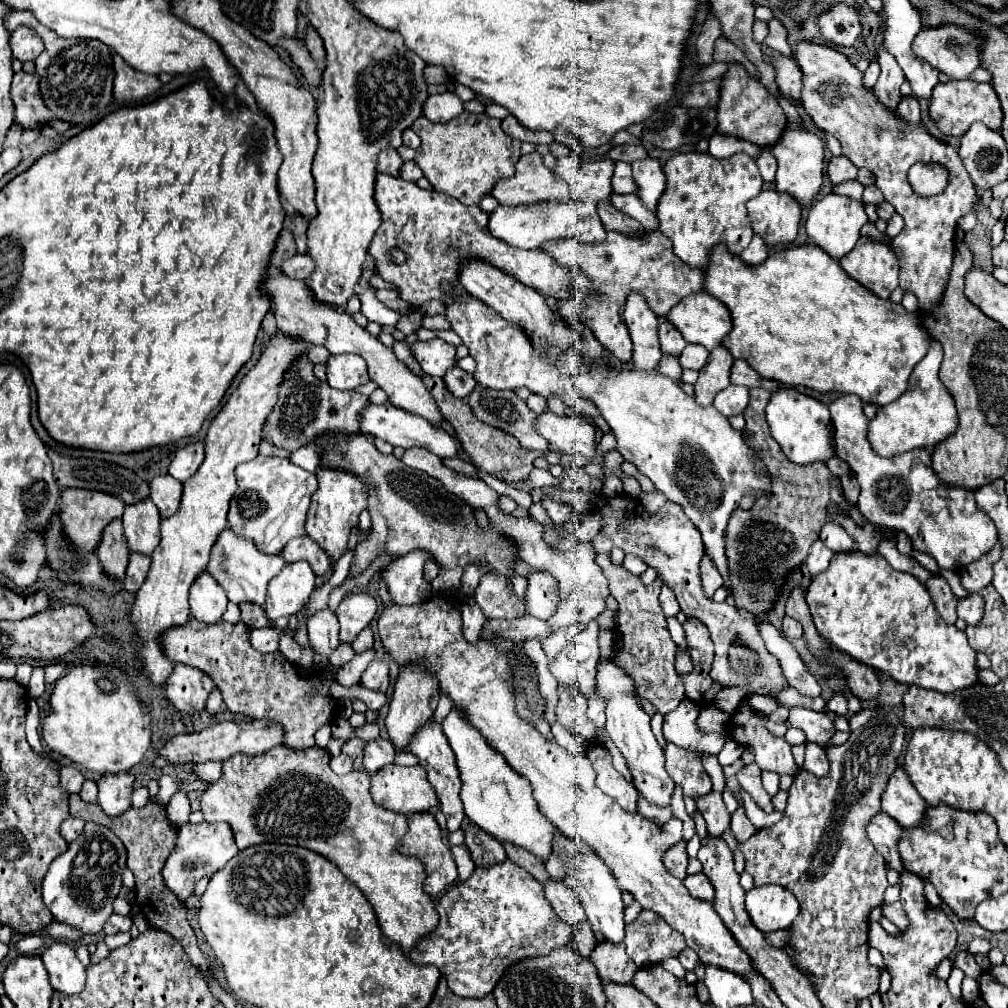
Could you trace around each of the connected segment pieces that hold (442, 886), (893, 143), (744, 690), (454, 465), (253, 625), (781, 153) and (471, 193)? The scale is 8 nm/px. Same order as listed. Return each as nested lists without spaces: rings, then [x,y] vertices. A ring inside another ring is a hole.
[[[415,813],[413,817],[409,817],[409,831],[405,833],[405,837],[399,843],[399,853],[417,857],[425,865],[427,879],[423,883],[423,889],[429,897],[443,893],[457,879],[457,865],[453,861],[451,849],[441,839],[441,829],[439,829],[439,823],[435,821],[433,813]]]
[[[801,41],[793,47],[793,59],[803,71],[799,101],[805,111],[821,131],[839,139],[843,155],[855,167],[865,167],[873,173],[875,185],[885,201],[891,203],[905,221],[901,233],[891,239],[891,249],[899,259],[899,287],[911,291],[919,299],[921,309],[935,307],[949,279],[957,219],[973,211],[973,203],[977,201],[977,191],[957,151],[931,137],[923,125],[909,125],[893,111],[887,111],[875,99],[873,91],[863,87],[863,73],[837,49]],[[915,163],[941,163],[949,173],[949,185],[931,197],[917,195],[907,181],[907,171]]]
[[[725,687],[717,693],[715,705],[719,705],[721,709],[735,709],[739,705],[739,701],[749,693],[753,693],[753,689],[749,689],[749,687]]]
[[[453,457],[453,459],[443,459],[443,463],[445,463],[447,467],[451,467],[451,469],[455,469],[455,471],[459,471],[459,473],[465,473],[465,475],[477,477],[477,473],[475,473],[473,465],[471,465],[471,463],[467,463],[467,461],[463,461],[463,459],[459,459],[459,457]]]
[[[241,603],[241,621],[249,627],[249,629],[259,629],[265,627],[270,620],[267,618],[264,609],[253,603]]]
[[[787,127],[779,137],[779,143],[775,143],[769,151],[779,163],[775,189],[781,193],[791,193],[801,205],[811,203],[823,183],[823,141],[803,127]]]
[[[465,111],[449,123],[431,123],[425,117],[419,117],[411,129],[421,137],[415,163],[421,167],[431,187],[455,197],[463,205],[477,205],[499,179],[511,177],[515,173],[515,163],[521,157],[521,141],[505,135],[501,121],[491,119],[485,113],[473,115]]]

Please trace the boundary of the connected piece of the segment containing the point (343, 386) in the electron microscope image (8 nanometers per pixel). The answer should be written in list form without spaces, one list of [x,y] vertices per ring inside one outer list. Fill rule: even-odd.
[[[329,355],[327,361],[327,383],[339,391],[351,391],[369,381],[367,363],[359,355]]]

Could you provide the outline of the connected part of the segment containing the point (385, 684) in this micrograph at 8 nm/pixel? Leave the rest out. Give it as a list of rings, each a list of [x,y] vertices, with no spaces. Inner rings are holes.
[[[373,661],[361,675],[361,685],[373,691],[389,689],[389,667],[381,661]]]

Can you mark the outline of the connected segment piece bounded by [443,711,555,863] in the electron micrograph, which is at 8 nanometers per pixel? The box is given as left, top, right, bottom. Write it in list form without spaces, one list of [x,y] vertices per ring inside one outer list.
[[[451,711],[447,715],[443,721],[443,733],[457,757],[457,767],[463,781],[461,801],[465,805],[465,817],[487,831],[493,839],[501,843],[513,843],[545,863],[553,853],[551,843],[555,827],[539,811],[537,801],[531,795],[531,783],[513,771],[507,761],[487,745],[481,733],[461,717],[459,711]]]

